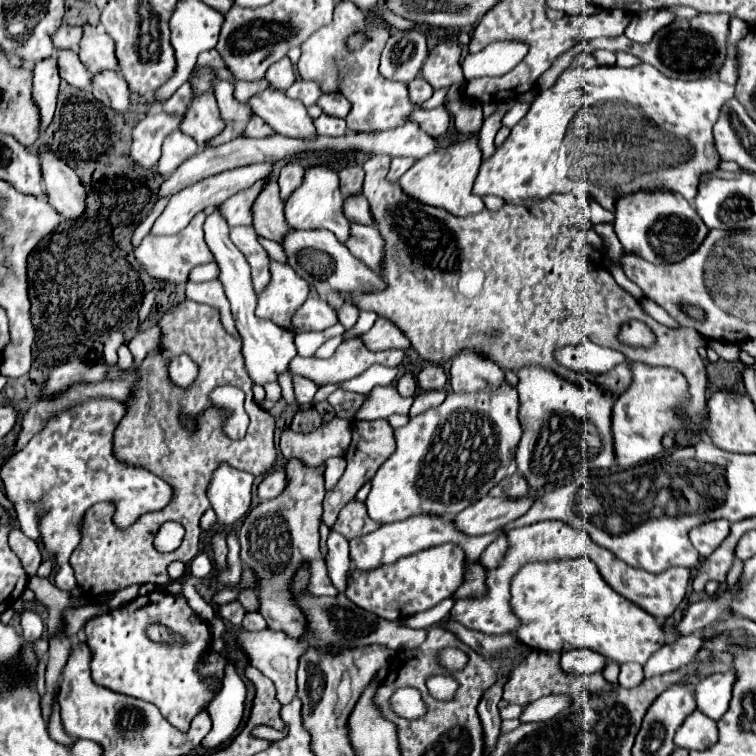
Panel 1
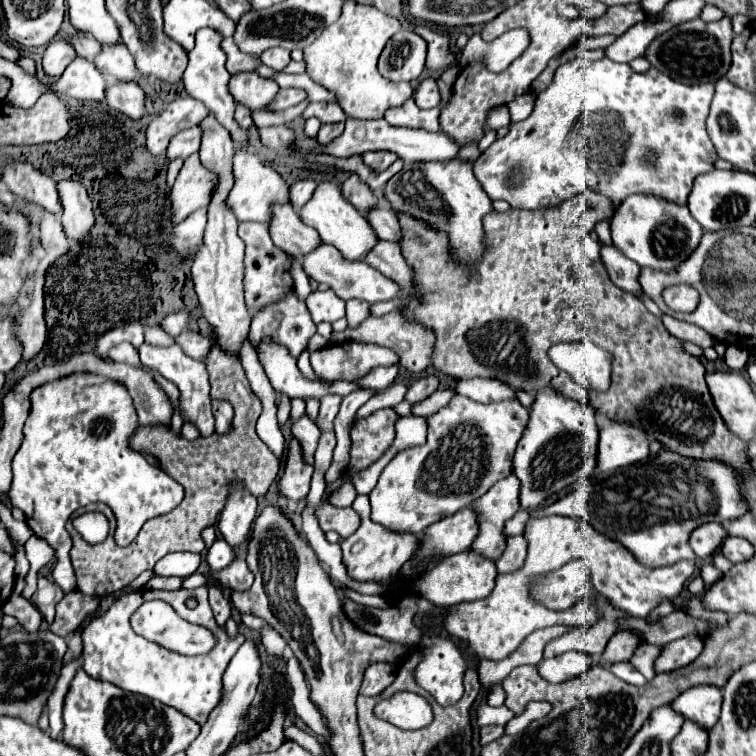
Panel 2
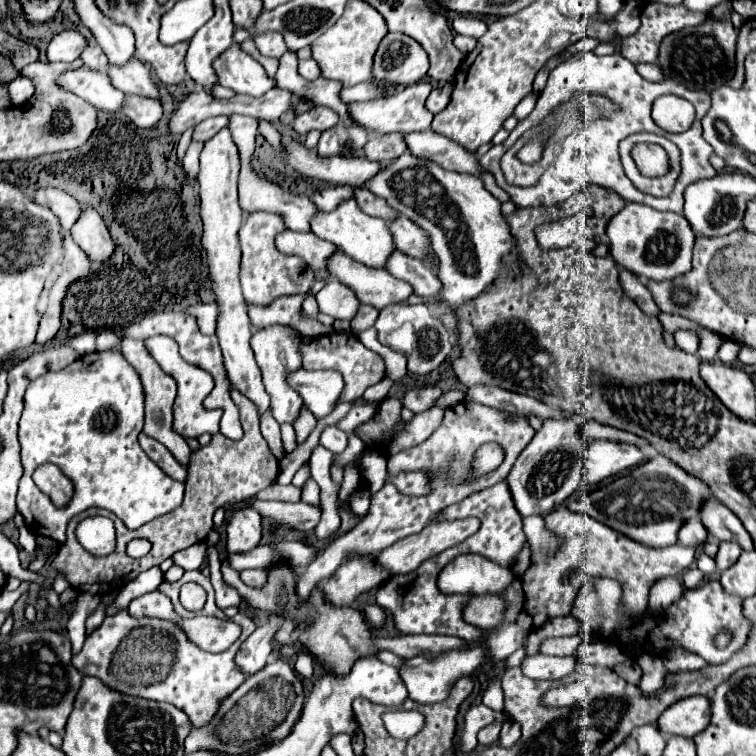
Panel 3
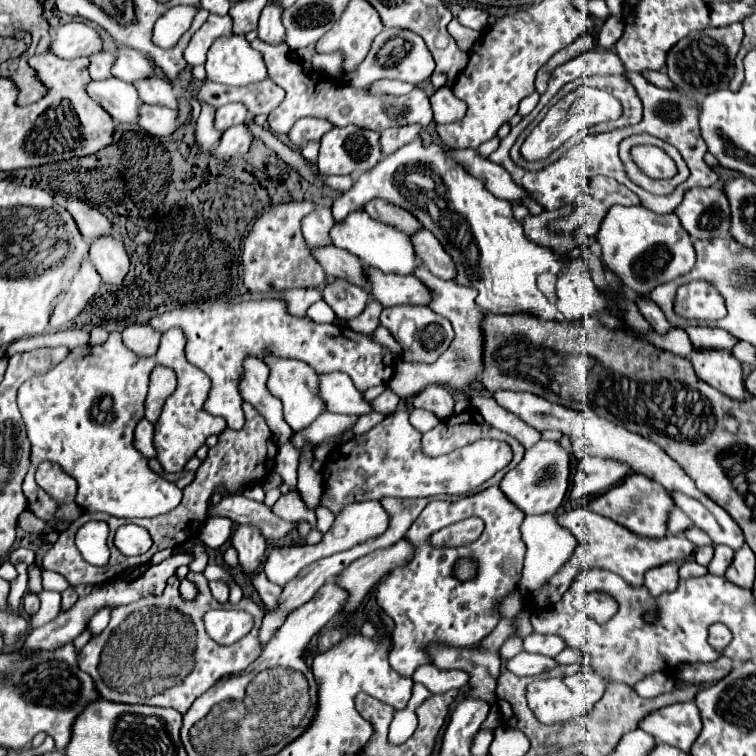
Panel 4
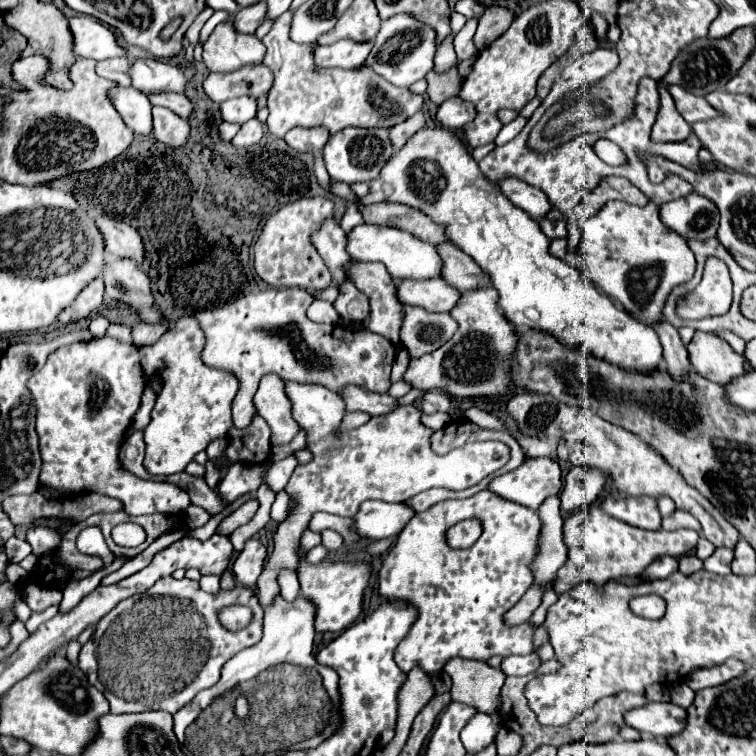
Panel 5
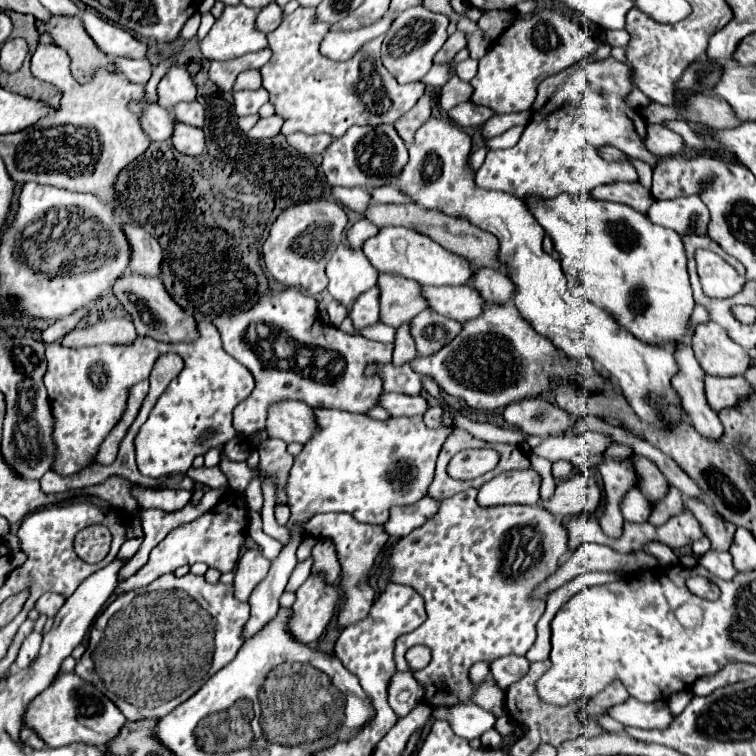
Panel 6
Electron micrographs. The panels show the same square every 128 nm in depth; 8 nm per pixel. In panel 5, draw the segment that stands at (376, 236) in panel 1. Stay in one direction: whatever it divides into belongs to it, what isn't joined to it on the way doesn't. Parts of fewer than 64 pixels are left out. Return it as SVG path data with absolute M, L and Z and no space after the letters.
M478 288L476 292L464 294L464 304L450 314L458 322L452 340L430 356L412 358L404 378L414 388L442 388L444 392L462 398L498 398L508 394L512 386L512 354L518 346L518 330L500 310L498 292L494 288Z

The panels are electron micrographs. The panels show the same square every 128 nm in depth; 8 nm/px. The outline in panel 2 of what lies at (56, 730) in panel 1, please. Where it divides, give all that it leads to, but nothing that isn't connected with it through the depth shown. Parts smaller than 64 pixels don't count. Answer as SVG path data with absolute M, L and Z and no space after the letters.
M78 630L68 638L68 656L64 656L64 662L72 660L74 656L80 656L80 654L82 654L82 640L80 640L80 630Z

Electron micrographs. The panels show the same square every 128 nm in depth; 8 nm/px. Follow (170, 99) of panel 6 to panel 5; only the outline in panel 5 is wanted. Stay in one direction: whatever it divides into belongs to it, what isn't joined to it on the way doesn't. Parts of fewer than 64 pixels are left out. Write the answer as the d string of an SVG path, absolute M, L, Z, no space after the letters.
M144 58L144 60L134 60L132 64L132 86L144 92L146 96L150 94L160 94L160 92L184 92L186 88L186 76L184 72L168 62L160 62L154 58Z

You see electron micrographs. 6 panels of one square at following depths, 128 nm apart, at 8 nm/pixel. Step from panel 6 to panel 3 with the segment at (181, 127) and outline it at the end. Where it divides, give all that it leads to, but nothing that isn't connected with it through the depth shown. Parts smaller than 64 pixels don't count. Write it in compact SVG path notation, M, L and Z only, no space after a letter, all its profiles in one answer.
M126 96L122 110L138 128L152 128L162 118L162 104L144 96Z

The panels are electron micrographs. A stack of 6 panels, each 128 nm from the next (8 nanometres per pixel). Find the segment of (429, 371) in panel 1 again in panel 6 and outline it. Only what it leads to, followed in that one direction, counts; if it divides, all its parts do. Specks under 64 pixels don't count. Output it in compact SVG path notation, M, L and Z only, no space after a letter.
M432 406L432 408L424 414L424 424L426 424L428 428L442 428L442 426L444 426L442 416L444 416L444 408L442 408L442 406Z

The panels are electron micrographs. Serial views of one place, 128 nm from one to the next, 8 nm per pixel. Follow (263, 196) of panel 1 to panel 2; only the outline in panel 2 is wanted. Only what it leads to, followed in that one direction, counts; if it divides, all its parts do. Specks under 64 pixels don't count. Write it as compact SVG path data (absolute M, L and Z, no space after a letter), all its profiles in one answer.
M290 204L276 208L276 216L270 222L270 232L274 244L296 258L314 252L322 244L318 232L306 226Z

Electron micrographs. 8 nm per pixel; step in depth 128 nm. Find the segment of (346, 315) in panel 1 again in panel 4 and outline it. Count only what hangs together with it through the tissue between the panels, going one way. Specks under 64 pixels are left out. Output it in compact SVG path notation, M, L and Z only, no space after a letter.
M370 300L368 308L360 316L348 320L348 326L352 330L356 330L356 332L374 332L378 328L378 324L380 324L378 322L380 312L382 312L382 304L378 304L376 300Z

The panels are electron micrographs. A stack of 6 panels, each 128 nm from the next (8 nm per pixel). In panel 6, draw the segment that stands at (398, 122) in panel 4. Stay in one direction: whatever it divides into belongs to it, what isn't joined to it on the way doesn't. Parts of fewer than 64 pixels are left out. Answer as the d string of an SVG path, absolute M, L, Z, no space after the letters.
M300 6L268 34L272 58L260 68L260 74L262 86L268 88L270 102L276 106L276 114L284 116L284 136L292 132L326 132L340 138L356 122L370 122L372 126L394 124L420 100L426 90L422 82L402 86L390 72L386 72L380 60L380 44L384 36L366 42L350 60L328 60L320 54L320 42L330 26L332 24L324 24L316 18L316 8Z

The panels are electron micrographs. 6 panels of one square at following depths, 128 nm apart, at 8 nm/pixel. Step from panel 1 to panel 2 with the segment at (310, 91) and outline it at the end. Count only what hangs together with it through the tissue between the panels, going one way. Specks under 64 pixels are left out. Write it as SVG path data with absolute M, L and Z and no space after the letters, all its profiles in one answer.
M280 88L278 94L276 94L274 100L268 104L266 110L278 112L278 110L284 110L284 108L290 108L290 106L302 102L304 98L306 98L306 92L300 90L300 88Z

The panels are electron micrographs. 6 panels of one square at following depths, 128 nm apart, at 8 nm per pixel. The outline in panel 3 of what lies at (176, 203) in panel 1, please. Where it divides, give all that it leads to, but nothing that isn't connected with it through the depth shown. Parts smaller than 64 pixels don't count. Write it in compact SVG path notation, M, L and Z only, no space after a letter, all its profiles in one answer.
M192 140L192 144L190 144L190 146L188 146L188 150L186 150L186 156L184 156L182 164L184 164L184 170L186 170L188 178L196 178L200 150L202 150L202 144L200 144L200 142L196 142L196 140Z

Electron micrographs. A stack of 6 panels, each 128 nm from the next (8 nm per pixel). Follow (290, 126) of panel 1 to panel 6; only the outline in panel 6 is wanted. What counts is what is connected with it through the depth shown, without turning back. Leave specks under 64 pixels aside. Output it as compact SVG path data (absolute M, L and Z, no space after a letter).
M238 4L226 6L206 38L200 42L208 60L232 60L268 46L266 34L256 28L256 10Z

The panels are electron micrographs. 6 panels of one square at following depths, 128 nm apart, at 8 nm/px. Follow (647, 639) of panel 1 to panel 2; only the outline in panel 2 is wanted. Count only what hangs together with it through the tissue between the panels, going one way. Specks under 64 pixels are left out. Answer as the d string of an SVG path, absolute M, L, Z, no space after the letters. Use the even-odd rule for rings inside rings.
M572 560L532 584L532 596L552 610L566 610L586 594L596 596L584 560ZM606 604L600 606L602 610L602 618L598 624L588 626L588 628L574 628L572 632L552 640L546 648L544 648L544 658L552 658L552 656L560 656L564 652L570 650L578 650L584 652L588 656L600 656L610 640L610 636L618 630L618 618L626 616L624 612L610 608ZM644 642L644 644L640 644L640 648L636 648L636 654L632 658L632 666L636 670L640 670L646 676L648 682L656 676L656 672L654 672L654 660L658 658L658 654L660 654L658 646L652 646L652 644Z

